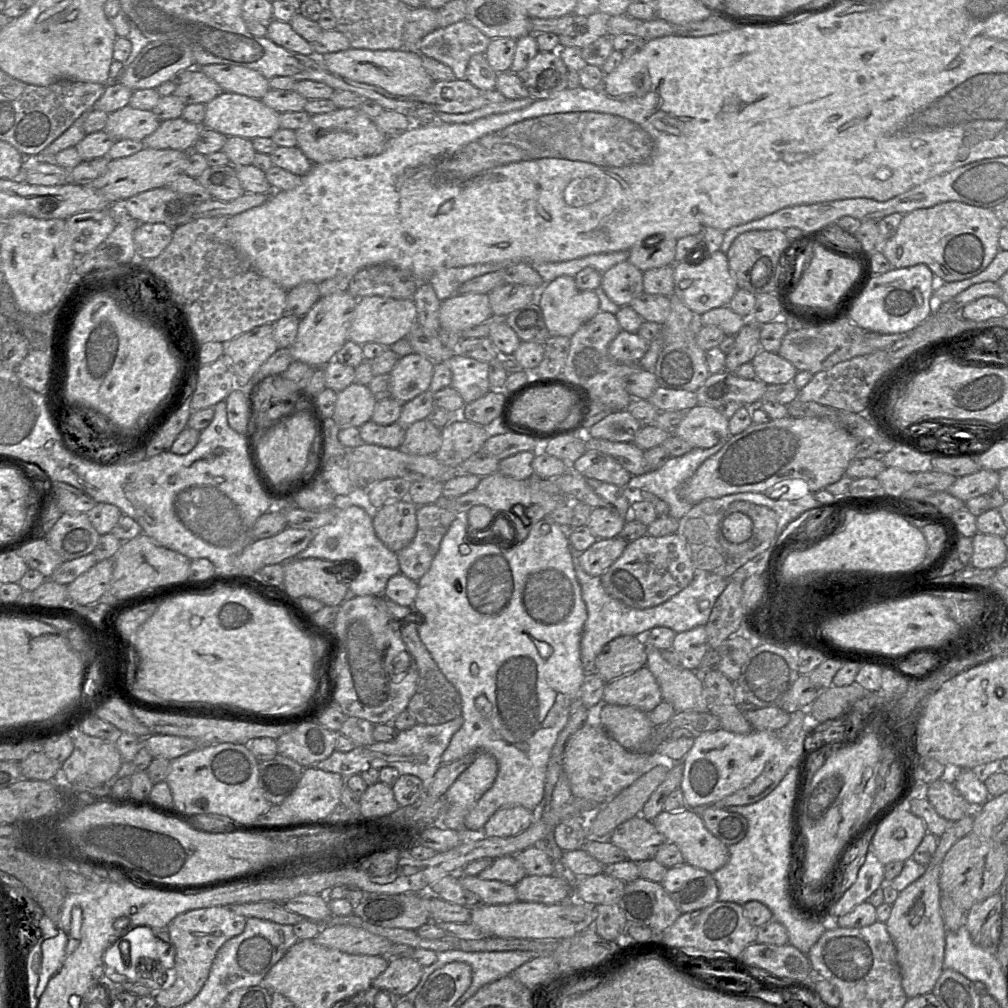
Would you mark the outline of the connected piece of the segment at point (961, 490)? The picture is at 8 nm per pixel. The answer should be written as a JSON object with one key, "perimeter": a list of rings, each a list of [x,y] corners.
{"perimeter":[[[980,469],[973,474],[956,478],[947,492],[963,502],[967,502],[972,498],[997,489],[999,479],[999,472]]]}

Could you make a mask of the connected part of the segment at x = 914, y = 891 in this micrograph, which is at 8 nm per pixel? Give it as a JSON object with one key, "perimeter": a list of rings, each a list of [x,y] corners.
{"perimeter":[[[974,812],[962,819],[950,822],[938,839],[934,856],[926,872],[915,882],[899,892],[886,922],[887,930],[896,947],[897,962],[902,976],[902,987],[908,998],[932,992],[943,971],[946,927],[940,909],[940,876],[942,862],[950,848],[961,838],[972,832]]]}

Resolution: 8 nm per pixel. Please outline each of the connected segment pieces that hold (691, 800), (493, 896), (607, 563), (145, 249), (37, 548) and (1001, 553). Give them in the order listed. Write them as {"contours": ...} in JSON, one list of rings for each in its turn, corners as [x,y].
{"contours":[[[[720,728],[699,734],[683,759],[680,788],[686,807],[701,810],[749,786],[761,775],[767,763],[782,751],[783,744],[775,731],[754,730],[749,734],[736,734]]],[[[458,872],[460,884],[481,898],[482,904],[501,905],[518,901],[516,888],[498,880],[484,880]]],[[[620,537],[597,539],[578,555],[581,568],[590,576],[601,576],[623,553],[628,542]]],[[[140,223],[134,231],[137,261],[159,256],[172,240],[174,228],[164,223]]],[[[46,539],[29,541],[22,546],[17,554],[24,560],[29,569],[39,571],[45,578],[50,578],[63,562],[63,558],[55,552]]],[[[979,533],[972,538],[971,565],[978,569],[998,569],[1007,563],[1007,547],[997,535]]]]}

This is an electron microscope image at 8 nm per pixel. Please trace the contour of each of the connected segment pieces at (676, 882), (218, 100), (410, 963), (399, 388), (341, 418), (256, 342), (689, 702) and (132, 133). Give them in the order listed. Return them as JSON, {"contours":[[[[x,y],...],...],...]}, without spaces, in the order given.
{"contours":[[[[687,863],[668,868],[661,885],[681,913],[693,912],[718,901],[718,886],[712,873]]],[[[223,92],[206,104],[203,125],[226,136],[239,136],[248,139],[271,137],[280,128],[277,111],[265,105],[260,99],[231,92]]],[[[414,958],[391,959],[387,969],[372,981],[371,986],[404,997],[418,985],[422,973],[423,967]]],[[[419,353],[400,357],[390,372],[391,398],[406,403],[429,390],[434,365],[431,359]]],[[[354,382],[337,393],[332,419],[340,429],[359,428],[371,421],[376,403],[368,386]]],[[[264,324],[242,333],[234,339],[223,343],[223,355],[231,359],[234,375],[238,387],[244,388],[253,378],[254,374],[277,350],[274,339],[273,324]]],[[[646,645],[646,652],[646,666],[659,684],[663,701],[670,703],[676,712],[708,712],[702,677],[697,671],[689,670],[682,666],[673,666],[662,657],[661,650],[658,650],[653,645]]],[[[127,105],[108,114],[104,131],[116,139],[142,141],[159,127],[161,121],[151,110]]]]}

